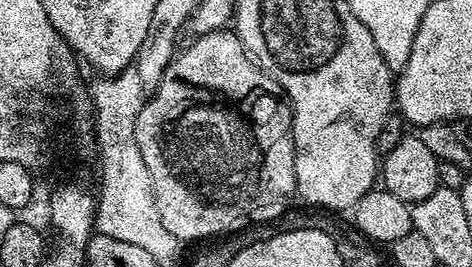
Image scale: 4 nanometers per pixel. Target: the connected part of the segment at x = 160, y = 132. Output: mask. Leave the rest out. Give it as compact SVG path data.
M227 28L215 29L193 40L193 45L182 48L175 54L171 64L161 79L151 90L150 96L138 111L136 120L136 138L138 139L138 151L142 151L142 160L146 162L146 171L150 171L150 183L154 187L154 203L158 207L158 215L162 218L162 224L170 235L177 237L181 243L188 241L200 241L203 237L216 239L221 235L231 234L239 230L253 217L256 221L273 221L279 219L284 211L289 208L291 197L297 196L296 191L296 148L294 147L294 135L292 134L292 106L281 96L282 90L273 77L268 76L249 53L244 50L244 45L236 38L235 32Z

